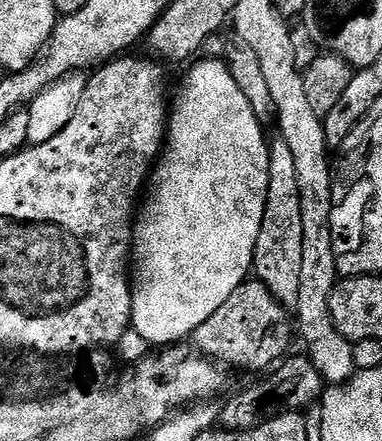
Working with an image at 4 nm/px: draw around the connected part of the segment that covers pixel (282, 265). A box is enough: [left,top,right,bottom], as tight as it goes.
[253,140,301,307]

